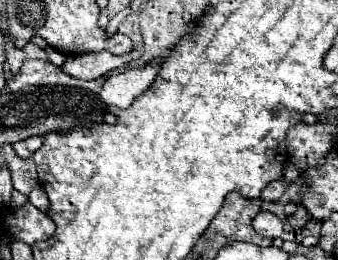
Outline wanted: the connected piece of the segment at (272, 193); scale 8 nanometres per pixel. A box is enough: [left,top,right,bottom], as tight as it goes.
[261,178,289,202]

